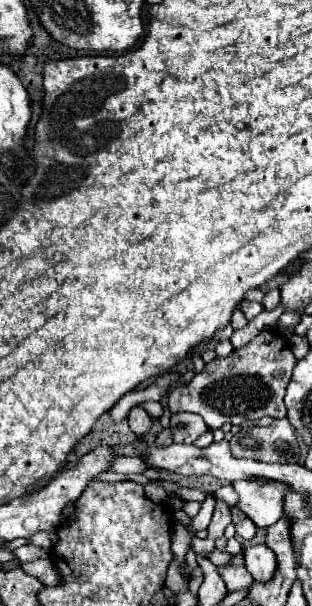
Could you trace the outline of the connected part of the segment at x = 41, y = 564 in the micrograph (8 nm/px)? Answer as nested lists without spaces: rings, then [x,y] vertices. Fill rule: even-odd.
[[[37,559],[37,561],[29,561],[29,563],[21,563],[21,569],[25,573],[29,573],[31,577],[37,577],[47,587],[61,583],[57,567],[49,559]]]

